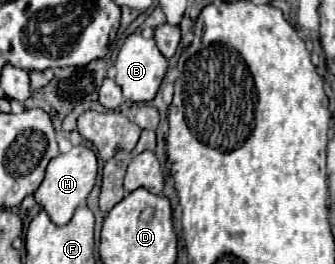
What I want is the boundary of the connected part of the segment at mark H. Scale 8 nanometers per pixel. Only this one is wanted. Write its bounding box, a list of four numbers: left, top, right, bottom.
[34,145,98,225]

